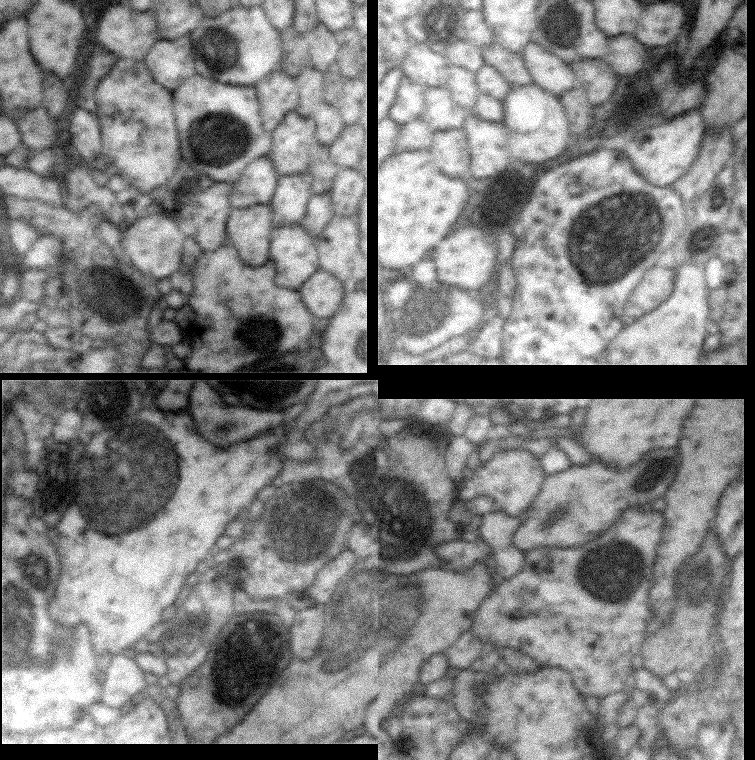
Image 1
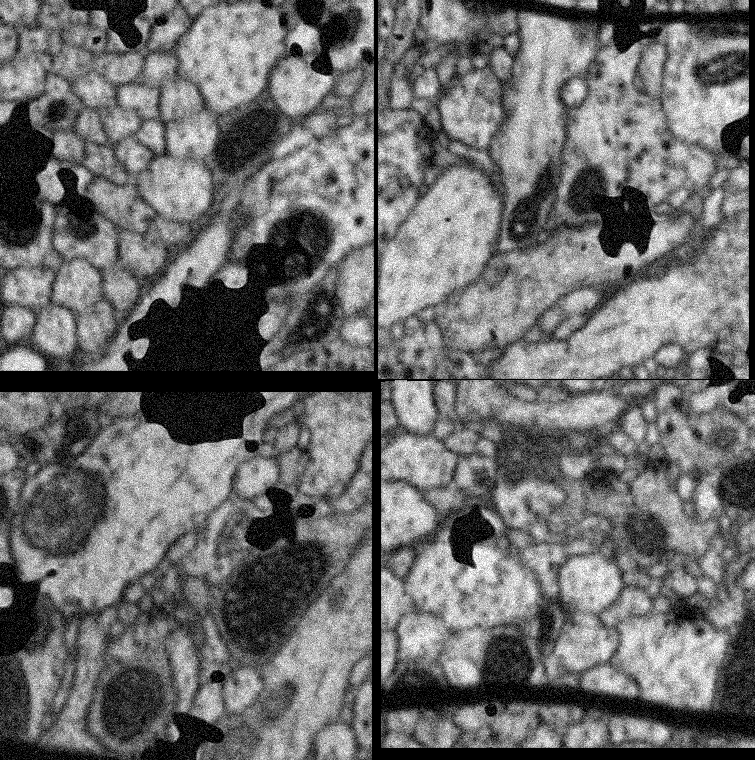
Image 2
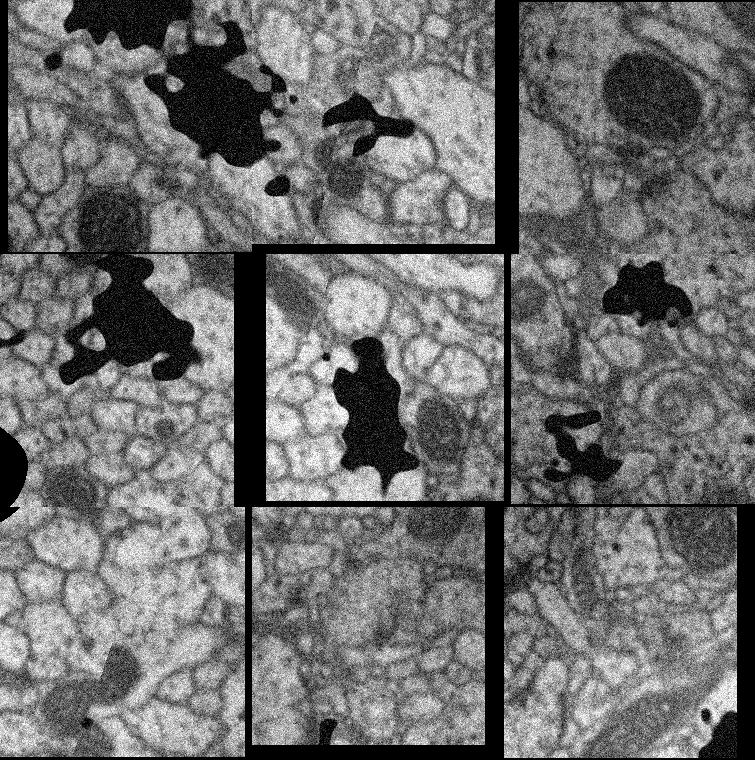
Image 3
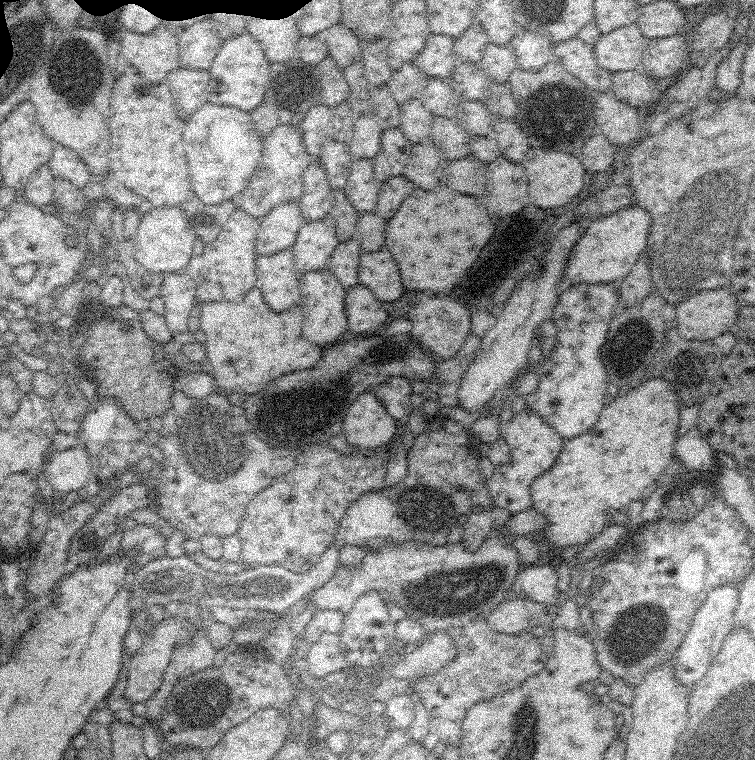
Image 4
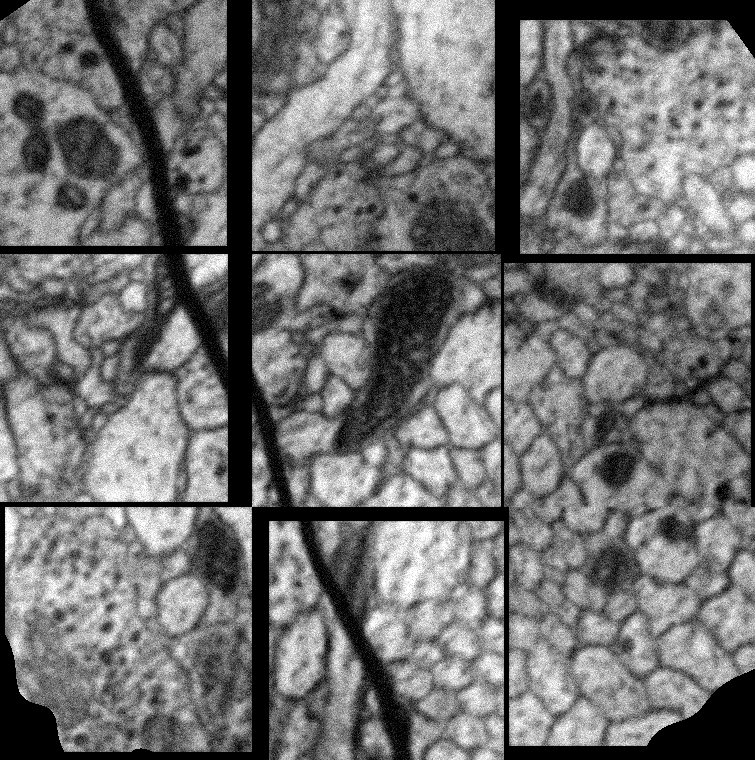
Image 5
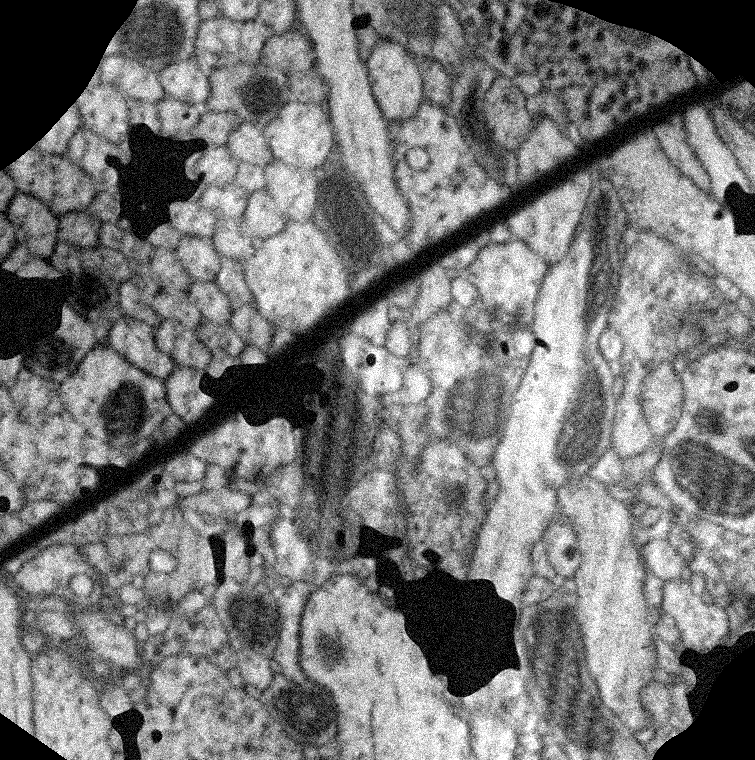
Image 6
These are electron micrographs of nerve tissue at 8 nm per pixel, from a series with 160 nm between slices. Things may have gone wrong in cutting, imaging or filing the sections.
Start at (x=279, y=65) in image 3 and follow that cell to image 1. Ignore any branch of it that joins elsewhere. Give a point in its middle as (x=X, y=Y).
(x=658, y=284)

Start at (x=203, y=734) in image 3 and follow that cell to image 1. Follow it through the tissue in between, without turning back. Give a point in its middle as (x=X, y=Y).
(x=13, y=71)

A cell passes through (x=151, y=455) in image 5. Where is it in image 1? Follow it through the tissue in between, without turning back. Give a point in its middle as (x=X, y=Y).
(x=641, y=407)

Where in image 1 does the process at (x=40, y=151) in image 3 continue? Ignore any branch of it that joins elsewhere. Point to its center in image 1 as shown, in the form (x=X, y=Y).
(x=617, y=9)

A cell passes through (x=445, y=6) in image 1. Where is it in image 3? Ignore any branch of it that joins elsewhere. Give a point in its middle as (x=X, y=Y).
(x=36, y=346)

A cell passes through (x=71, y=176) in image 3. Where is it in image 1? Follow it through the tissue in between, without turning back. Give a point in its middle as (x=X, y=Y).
(x=567, y=27)

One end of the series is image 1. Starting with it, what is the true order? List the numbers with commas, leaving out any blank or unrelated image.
1, 2, 6, 5, 4, 3

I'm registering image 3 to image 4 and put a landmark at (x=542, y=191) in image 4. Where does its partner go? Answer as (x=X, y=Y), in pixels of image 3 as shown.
(x=183, y=238)

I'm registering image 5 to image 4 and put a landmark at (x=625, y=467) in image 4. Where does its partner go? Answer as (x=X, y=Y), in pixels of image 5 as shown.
(x=120, y=442)

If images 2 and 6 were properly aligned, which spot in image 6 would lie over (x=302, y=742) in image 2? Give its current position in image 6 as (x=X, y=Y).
(x=634, y=553)

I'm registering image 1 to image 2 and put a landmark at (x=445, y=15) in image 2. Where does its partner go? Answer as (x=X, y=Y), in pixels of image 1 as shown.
(x=416, y=465)

